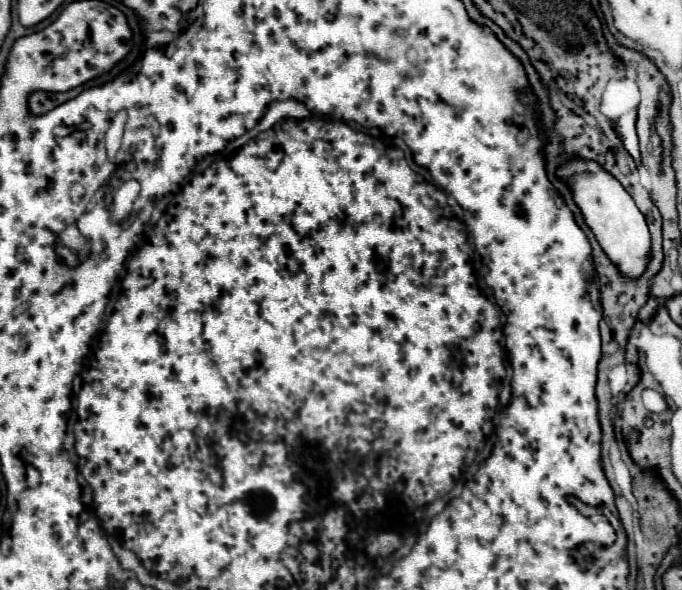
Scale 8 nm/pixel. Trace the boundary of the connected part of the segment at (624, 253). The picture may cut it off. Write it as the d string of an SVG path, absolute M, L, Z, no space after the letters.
M574 159L558 169L558 177L570 185L574 193L574 201L580 207L586 225L596 235L608 259L612 259L612 263L620 267L622 275L628 275L630 279L638 279L646 271L652 241L646 219L636 207L630 193L620 185L618 179L614 179L608 171L604 171L598 163L592 161Z

